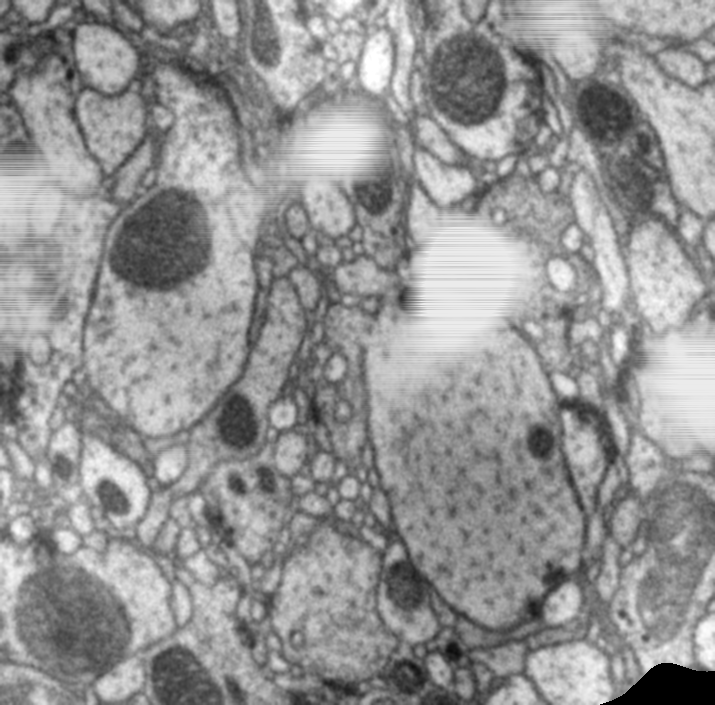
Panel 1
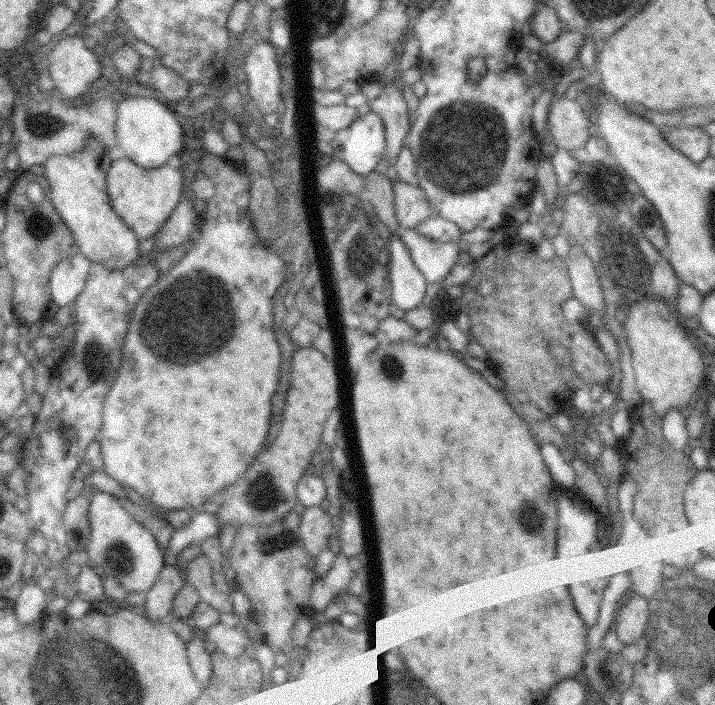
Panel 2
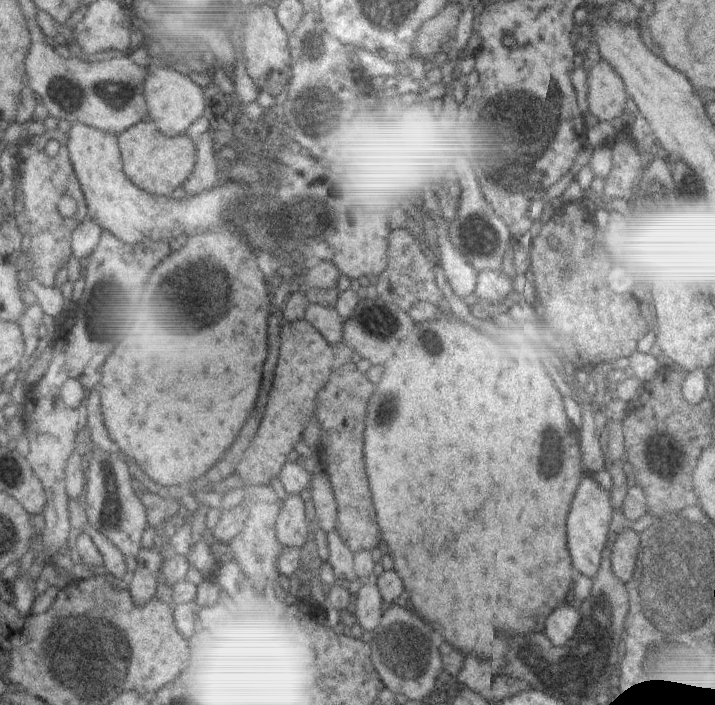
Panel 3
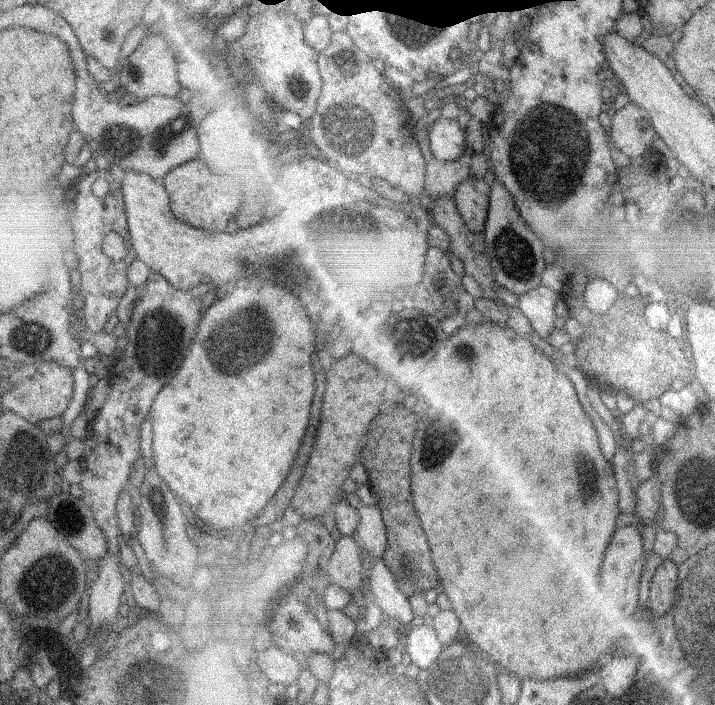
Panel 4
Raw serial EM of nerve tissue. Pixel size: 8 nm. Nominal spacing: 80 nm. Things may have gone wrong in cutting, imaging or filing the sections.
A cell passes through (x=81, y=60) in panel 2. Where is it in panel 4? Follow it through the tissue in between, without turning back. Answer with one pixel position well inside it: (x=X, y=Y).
(x=148, y=73)

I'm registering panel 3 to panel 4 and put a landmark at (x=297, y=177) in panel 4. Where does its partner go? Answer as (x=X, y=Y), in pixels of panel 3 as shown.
(x=268, y=159)

